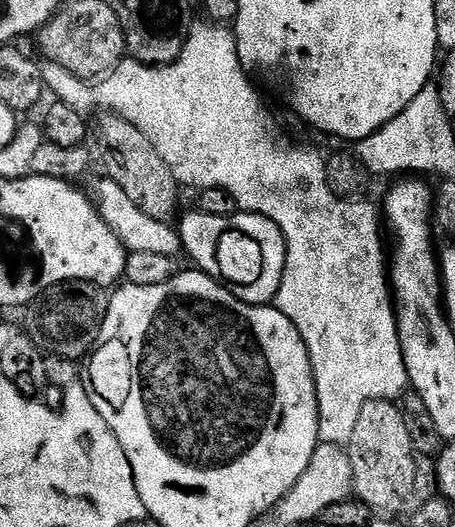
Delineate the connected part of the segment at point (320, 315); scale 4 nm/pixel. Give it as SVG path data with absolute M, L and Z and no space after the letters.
M203 23L204 25L196 25L193 24L191 26L188 41L184 44L184 50L182 51L182 55L176 61L172 62L171 65L143 65L141 61L134 61L131 59L125 59L120 62L119 65L116 66L115 69L112 70L111 73L99 78L95 82L96 85L91 89L89 82L87 80L75 77L70 71L66 71L66 67L58 67L58 63L54 63L53 61L44 61L43 64L40 65L40 74L42 75L42 79L44 80L45 90L49 94L53 93L51 96L55 98L57 101L61 101L62 103L66 103L70 107L74 107L78 110L79 113L87 114L89 112L88 108L91 105L101 105L99 108L101 110L110 112L110 113L119 113L122 119L126 119L130 123L134 125L138 129L138 131L142 131L142 135L146 135L146 139L150 139L150 143L154 143L154 151L158 151L158 155L162 155L162 159L166 163L166 167L170 167L170 171L174 175L174 179L179 181L181 186L187 187L188 185L192 188L192 191L199 191L201 189L221 189L222 191L226 191L230 194L236 201L237 206L243 212L246 213L257 213L258 215L262 215L266 219L270 219L275 223L275 225L280 228L282 231L282 235L284 236L284 242L286 243L286 267L284 268L284 274L282 275L282 283L278 287L278 291L276 292L276 299L274 302L275 308L279 309L282 315L286 315L286 319L290 319L290 323L294 323L294 327L298 327L298 335L302 335L302 343L306 343L306 351L308 352L308 358L310 359L310 363L312 364L312 374L314 375L314 383L316 384L316 391L318 393L318 419L322 422L322 441L323 444L326 445L339 445L341 447L347 446L348 440L350 439L350 435L354 431L354 423L358 423L358 414L361 413L362 407L366 407L366 403L368 401L396 401L397 399L404 396L406 390L409 388L408 383L408 372L406 371L406 363L404 362L404 356L402 355L402 343L400 342L400 336L398 335L398 327L396 326L396 310L394 308L394 302L392 300L392 291L390 288L390 265L386 260L386 245L384 249L384 241L380 238L380 225L382 229L382 213L379 208L376 209L371 205L370 202L364 201L365 199L345 199L342 197L336 196L336 192L333 191L330 186L328 186L328 180L326 179L326 171L324 170L324 162L325 158L323 156L319 157L318 154L315 153L312 149L307 149L304 145L295 145L292 141L287 141L286 138L280 137L280 133L276 130L276 125L272 122L272 117L270 114L264 110L264 105L260 102L260 97L258 94L252 90L253 82L250 80L249 74L245 73L244 68L242 67L242 63L238 59L238 43L236 42L236 34L233 32L231 28L227 24L224 23Z

